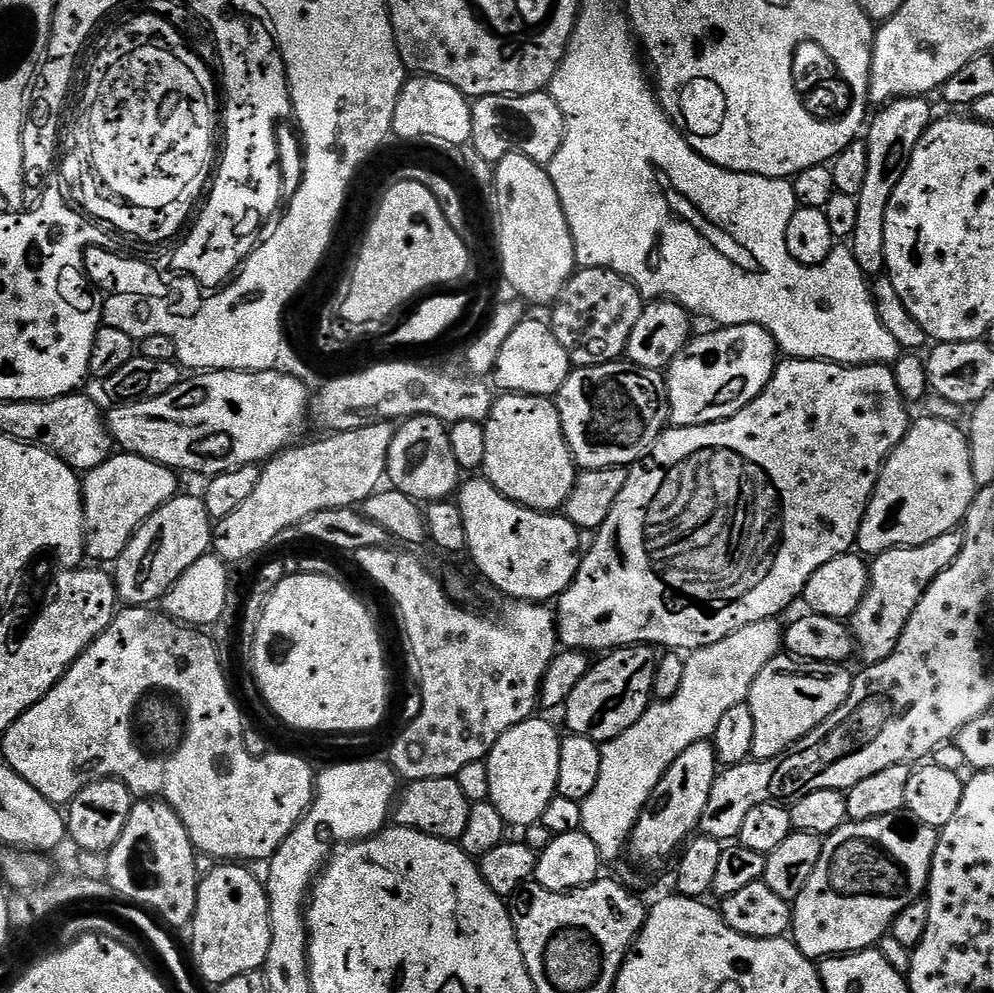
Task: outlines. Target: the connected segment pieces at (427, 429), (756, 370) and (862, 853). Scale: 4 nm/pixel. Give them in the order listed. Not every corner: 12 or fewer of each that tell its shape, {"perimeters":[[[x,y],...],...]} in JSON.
{"perimeters":[[[405,419],[387,483],[417,502],[462,483],[443,420]],[[720,326],[666,369],[675,427],[738,414],[776,373],[762,326]],[[937,829],[831,832],[792,909],[801,954],[879,945],[927,893]]]}

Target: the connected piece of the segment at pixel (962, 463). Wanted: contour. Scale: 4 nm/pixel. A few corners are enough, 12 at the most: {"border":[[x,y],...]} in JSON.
{"border":[[913,419],[856,548],[875,558],[963,525],[978,485],[965,429]]}

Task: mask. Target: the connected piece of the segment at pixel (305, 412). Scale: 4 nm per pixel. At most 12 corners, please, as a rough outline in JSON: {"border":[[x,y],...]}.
{"border":[[204,370],[107,409],[123,451],[211,478],[291,448],[288,370]]}

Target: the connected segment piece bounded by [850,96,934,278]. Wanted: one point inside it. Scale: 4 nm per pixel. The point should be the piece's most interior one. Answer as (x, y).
(895, 132)

